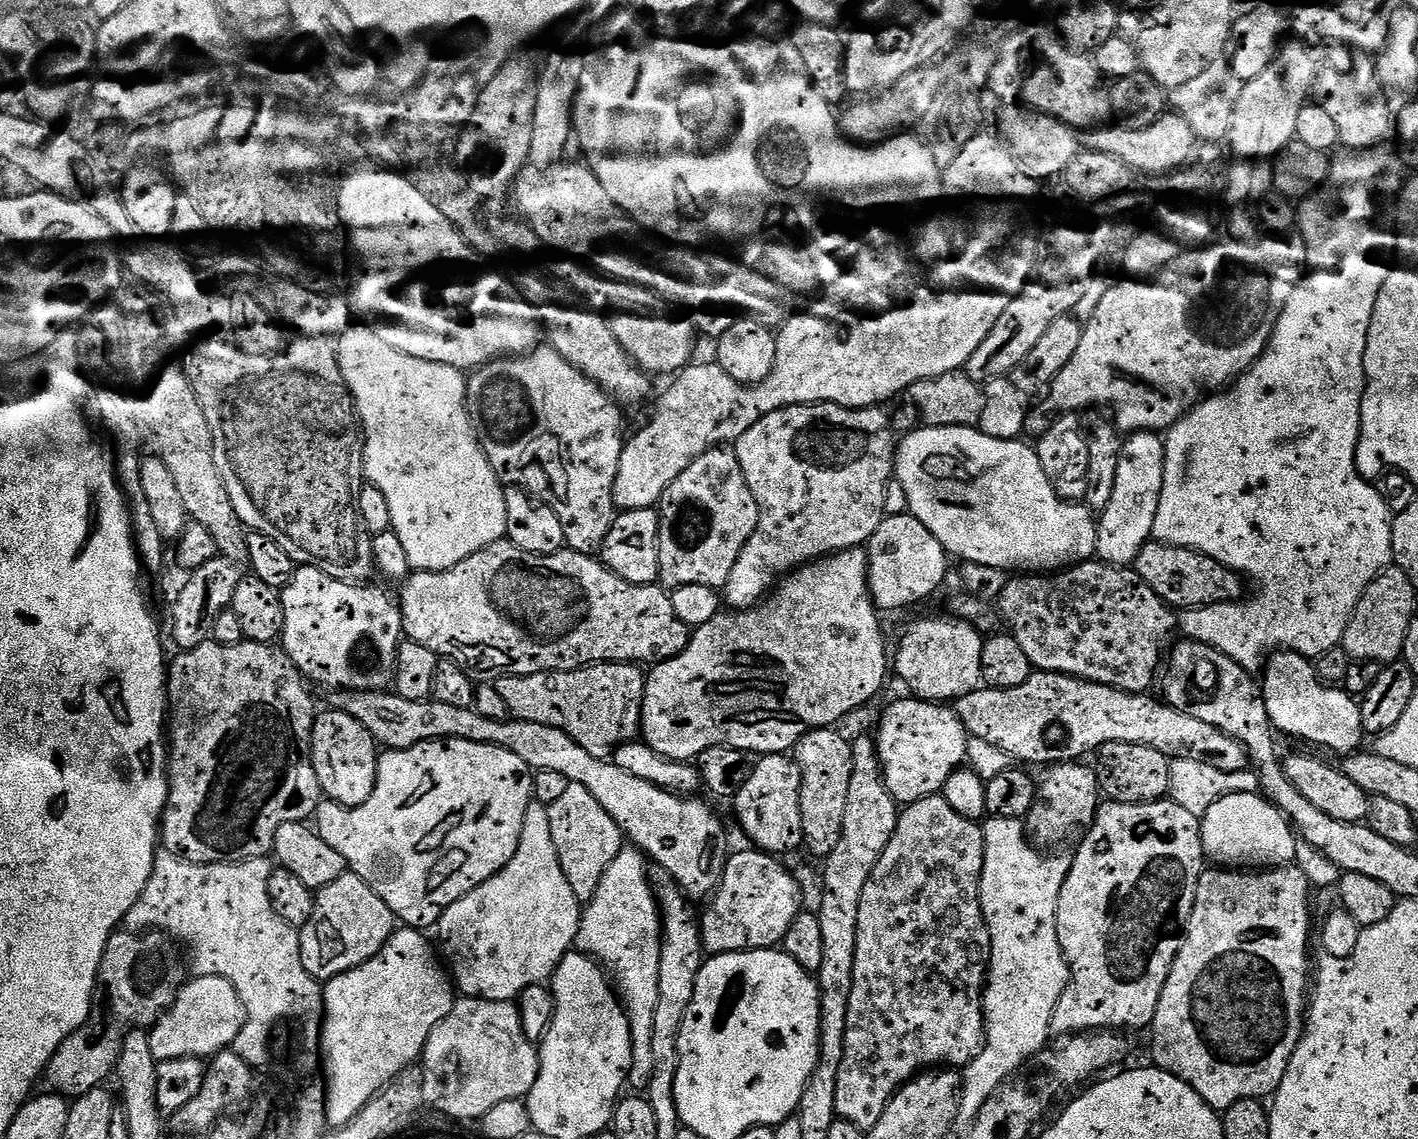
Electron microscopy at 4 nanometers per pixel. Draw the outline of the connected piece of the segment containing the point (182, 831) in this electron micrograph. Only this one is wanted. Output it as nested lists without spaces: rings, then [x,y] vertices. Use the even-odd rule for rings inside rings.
[[[209,638],[196,648],[181,651],[179,655],[176,661],[171,661],[166,689],[168,801],[158,829],[163,851],[195,864],[241,864],[268,856],[272,852],[274,834],[278,834],[278,829],[286,826],[286,822],[304,822],[315,817],[316,807],[322,802],[318,774],[314,774],[312,761],[312,727],[318,707],[308,693],[309,685],[283,647],[276,644],[259,644],[253,640],[245,640],[243,644],[219,644],[217,640]]]

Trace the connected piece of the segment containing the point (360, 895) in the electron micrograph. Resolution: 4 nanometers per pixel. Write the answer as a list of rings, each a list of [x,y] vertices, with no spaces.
[[[347,871],[342,878],[330,882],[330,886],[315,893],[316,905],[310,922],[299,929],[302,966],[308,973],[321,982],[344,974],[348,970],[362,966],[368,959],[374,958],[393,932],[398,928],[396,915],[358,878]]]

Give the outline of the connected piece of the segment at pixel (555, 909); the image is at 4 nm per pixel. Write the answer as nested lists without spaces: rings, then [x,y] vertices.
[[[532,803],[526,806],[526,818],[522,818],[522,838],[518,838],[518,850],[514,854],[514,858],[510,858],[510,862],[506,862],[506,866],[498,874],[494,874],[486,882],[482,882],[482,886],[478,886],[474,890],[470,890],[470,894],[466,894],[458,902],[454,902],[454,906],[450,906],[442,914],[438,925],[438,933],[440,932],[440,944],[444,947],[442,950],[443,959],[448,959],[447,967],[450,969],[451,979],[454,981],[455,987],[463,993],[465,997],[473,1000],[510,1000],[515,1001],[521,994],[522,990],[526,990],[535,984],[543,984],[551,981],[552,973],[555,972],[558,962],[567,952],[573,951],[576,935],[580,929],[580,918],[582,915],[582,901],[574,894],[574,890],[570,890],[570,882],[566,882],[566,874],[562,874],[562,862],[558,862],[558,850],[554,846],[554,838],[550,834],[550,814],[548,813],[548,805]]]

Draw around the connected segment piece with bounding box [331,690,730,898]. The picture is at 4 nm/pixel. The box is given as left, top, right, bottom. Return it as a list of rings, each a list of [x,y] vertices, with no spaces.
[[[336,690],[331,693],[331,696],[331,707],[335,711],[350,714],[350,718],[362,722],[362,726],[366,726],[366,730],[376,739],[377,745],[388,750],[418,746],[422,742],[431,740],[465,740],[479,744],[493,744],[502,750],[510,750],[514,754],[518,754],[518,758],[522,758],[522,762],[526,762],[526,766],[536,772],[555,770],[556,773],[563,774],[568,783],[586,786],[586,790],[590,790],[590,794],[594,794],[594,798],[598,798],[602,810],[606,810],[606,814],[610,814],[610,818],[614,818],[614,822],[620,827],[620,831],[624,833],[625,837],[645,853],[653,865],[669,872],[676,879],[680,889],[687,892],[689,897],[711,897],[720,884],[730,855],[730,847],[728,848],[728,836],[724,833],[724,824],[716,817],[716,812],[710,805],[696,800],[700,798],[689,798],[684,794],[668,792],[650,782],[642,782],[642,778],[634,778],[634,774],[626,774],[626,770],[622,770],[614,762],[594,758],[594,754],[582,750],[582,746],[578,746],[578,742],[574,742],[574,738],[570,738],[570,734],[566,734],[560,728],[542,726],[538,722],[526,722],[515,718],[507,720],[482,718],[482,714],[478,714],[475,707],[449,706],[446,702],[435,698],[422,702],[410,702],[410,698],[397,696],[392,690],[383,692]]]

